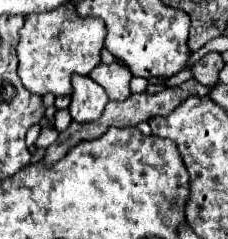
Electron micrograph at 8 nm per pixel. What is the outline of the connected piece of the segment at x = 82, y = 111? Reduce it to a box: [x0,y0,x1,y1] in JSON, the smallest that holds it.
[70,76,108,124]

